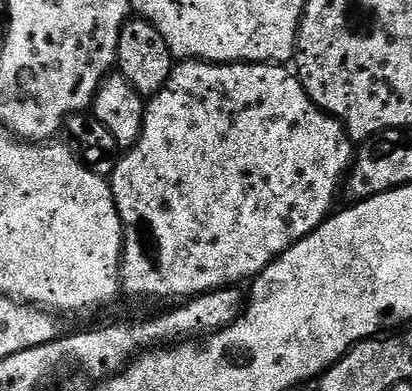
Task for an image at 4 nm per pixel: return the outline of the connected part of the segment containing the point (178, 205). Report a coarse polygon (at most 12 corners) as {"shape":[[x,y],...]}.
{"shape":[[178,63],[113,165],[123,292],[252,281],[355,155],[283,64]]}

